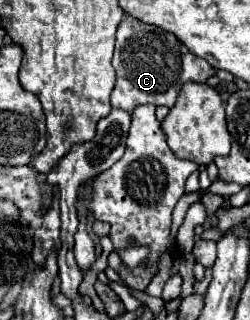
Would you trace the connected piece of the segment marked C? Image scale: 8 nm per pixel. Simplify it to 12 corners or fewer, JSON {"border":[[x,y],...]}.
{"border":[[119,24],[111,104],[171,108],[215,70],[173,34]]}

